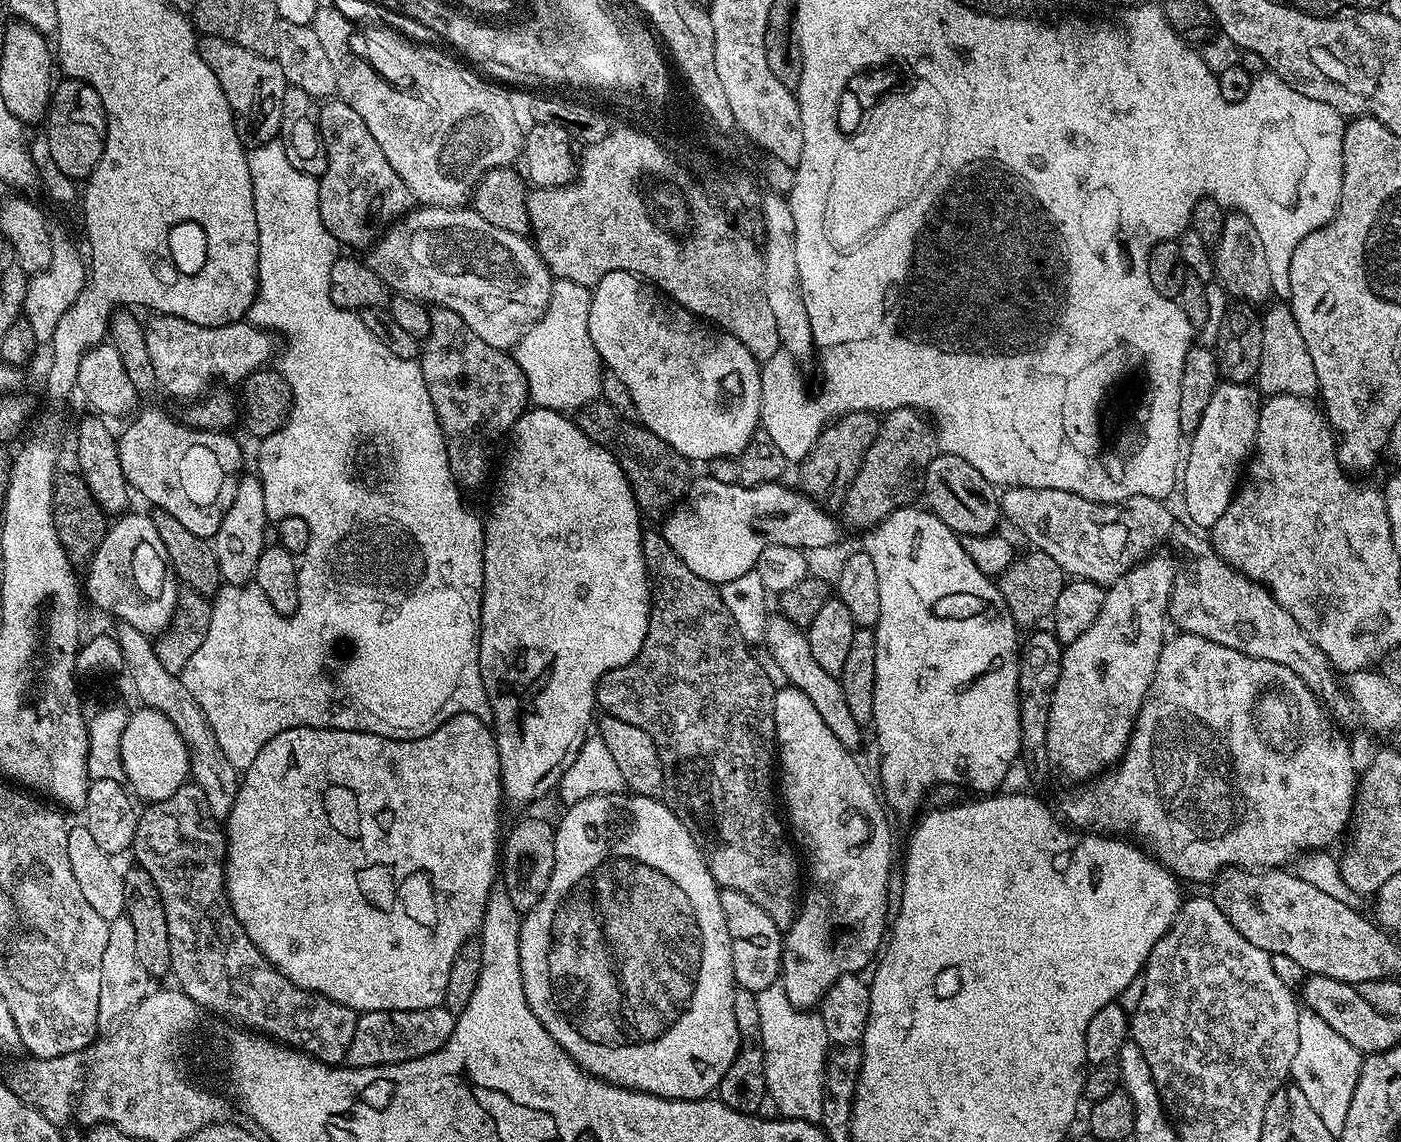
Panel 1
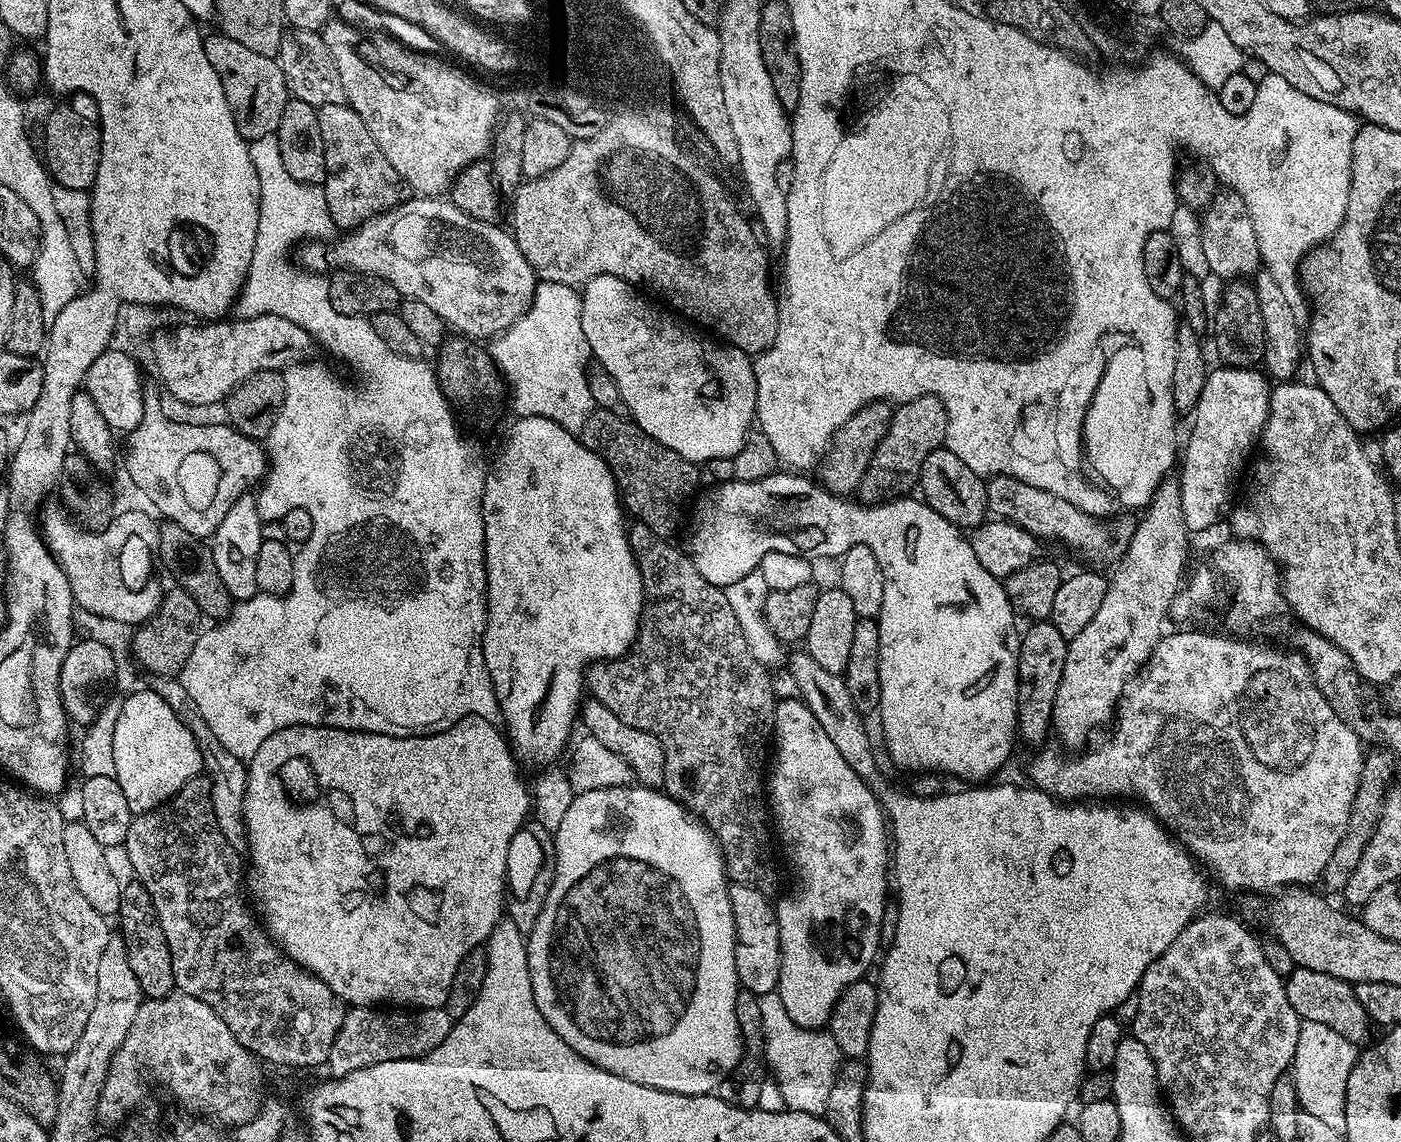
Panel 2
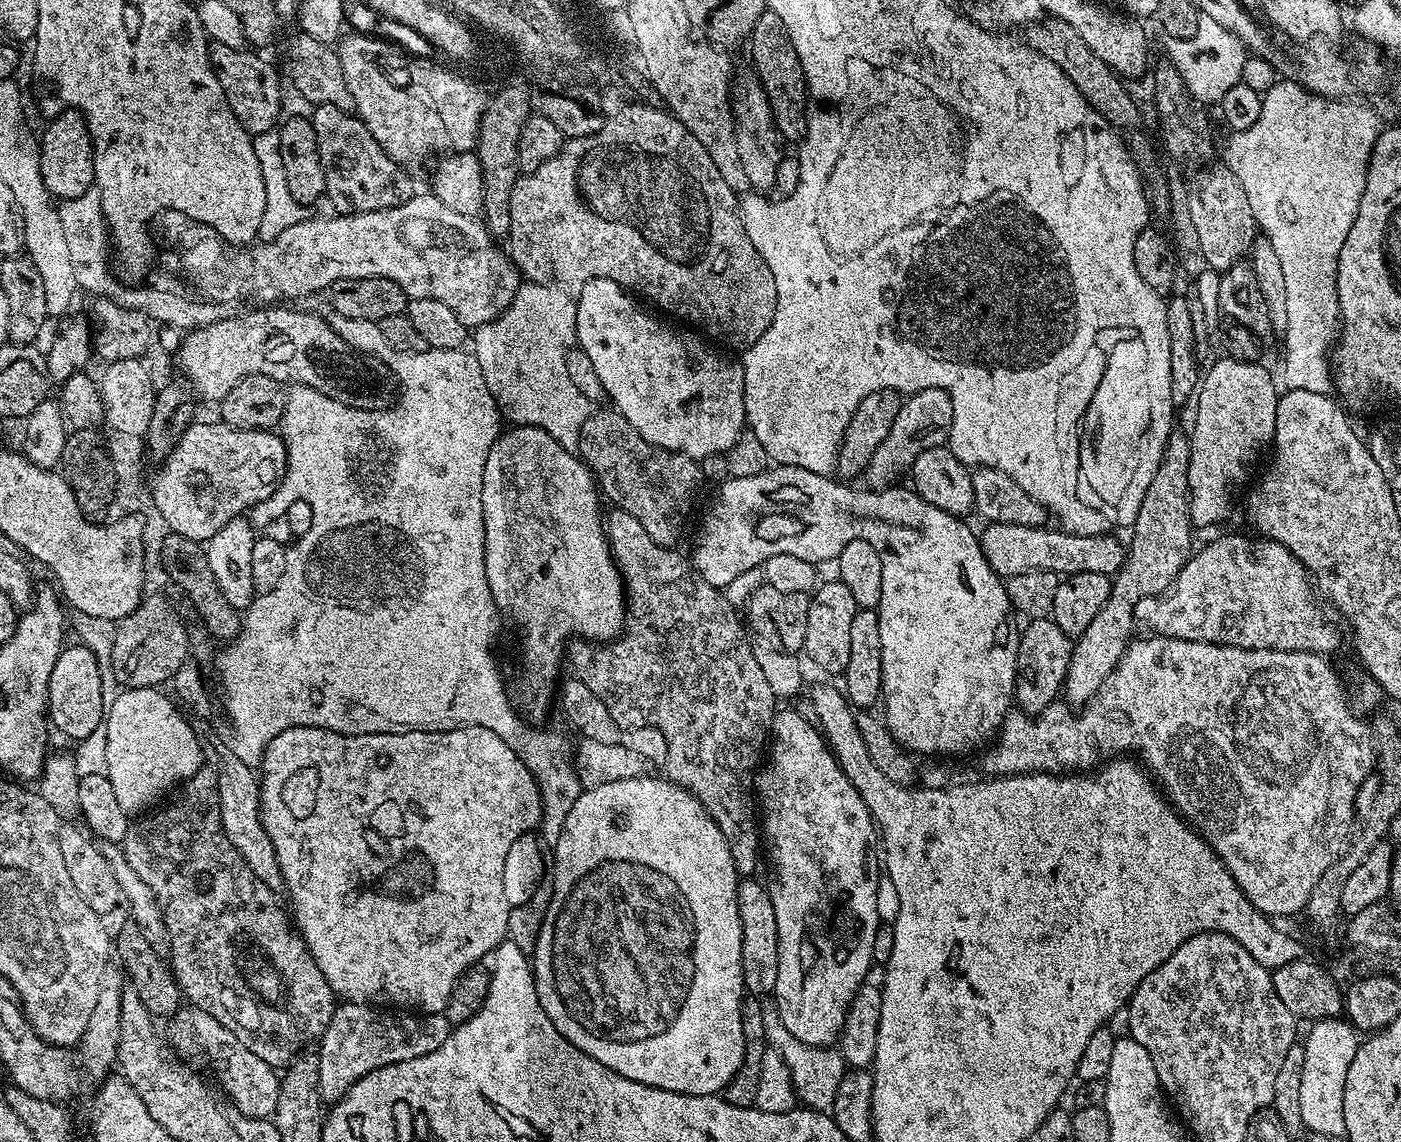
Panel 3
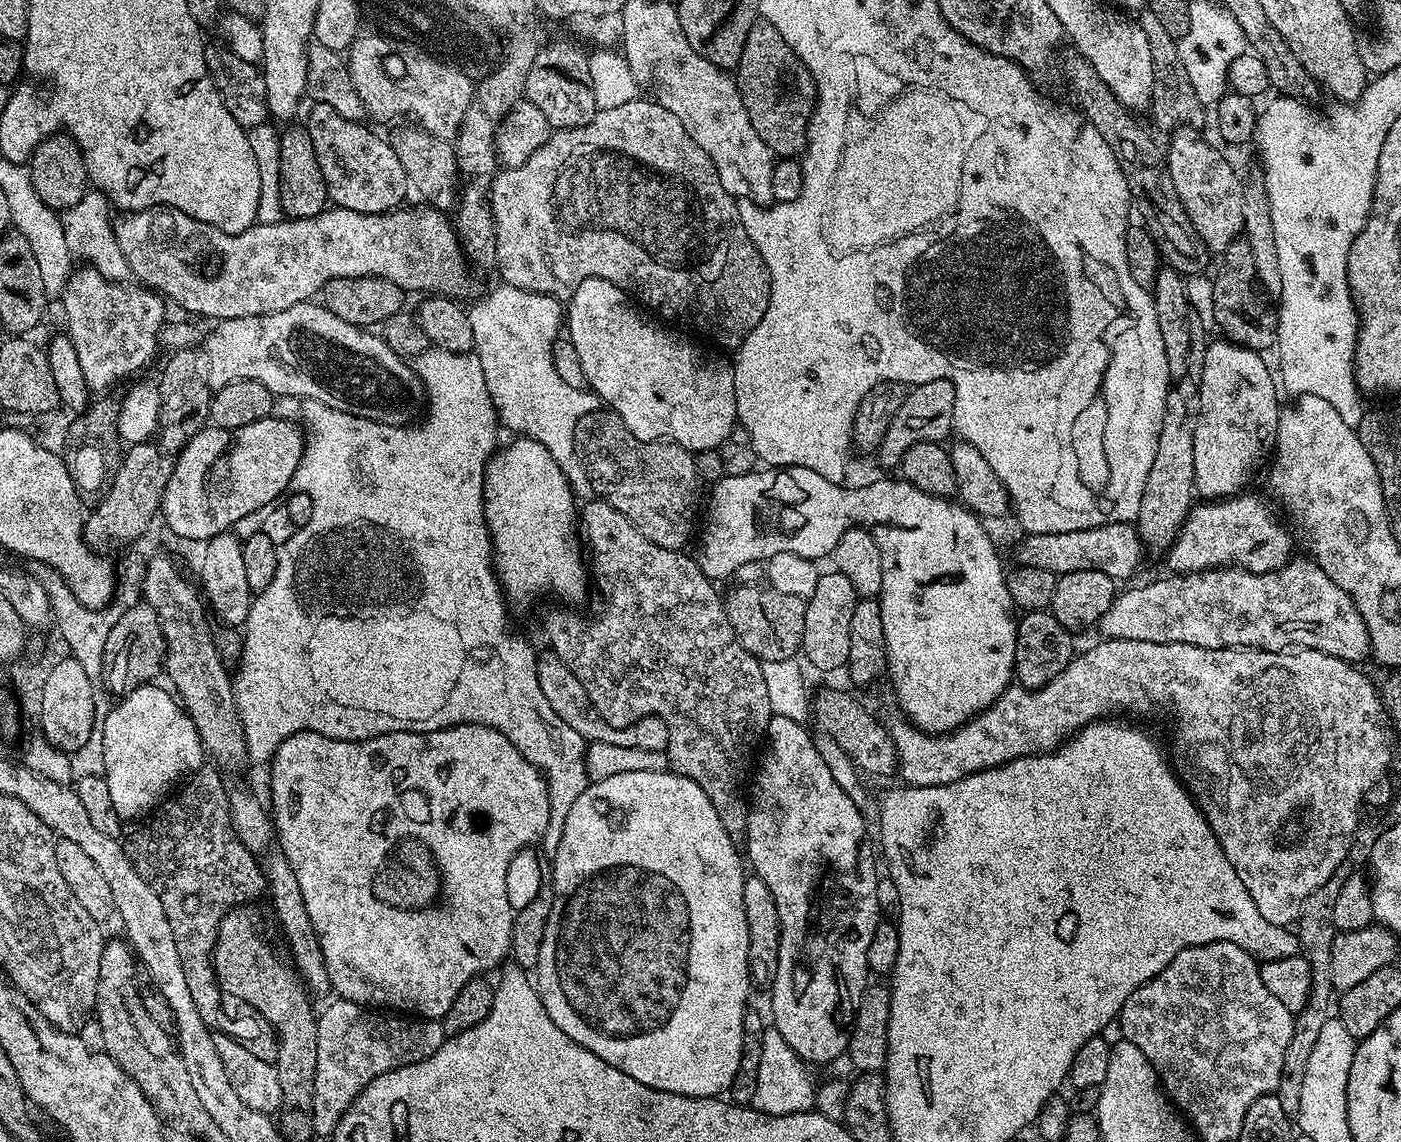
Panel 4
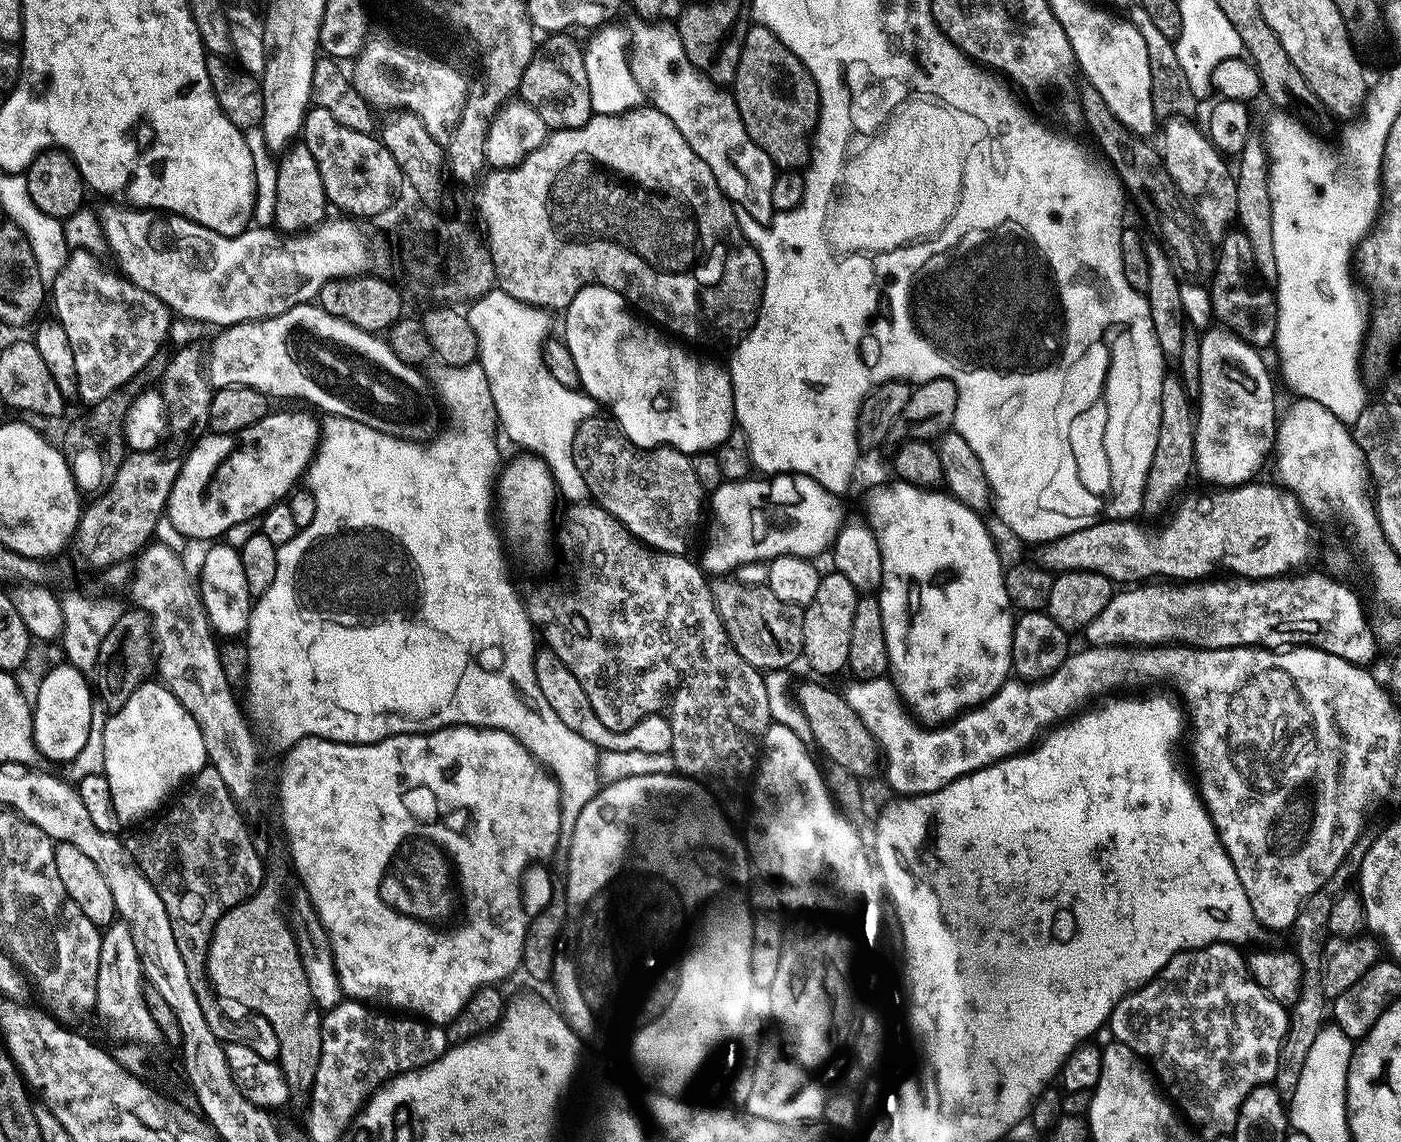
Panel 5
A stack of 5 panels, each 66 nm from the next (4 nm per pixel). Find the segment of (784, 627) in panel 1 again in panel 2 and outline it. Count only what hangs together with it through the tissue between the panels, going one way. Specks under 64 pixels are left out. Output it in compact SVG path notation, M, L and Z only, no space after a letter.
M800 650L787 657L786 671L792 675L792 680L796 683L799 699L803 700L806 706L818 718L822 725L822 730L830 734L830 739L834 746L838 746L838 751L846 762L850 762L850 770L858 774L863 780L872 782L876 776L876 752L872 749L872 744L868 741L868 732L864 729L865 717L861 716L859 710L854 706L854 701L850 699L850 690L846 690L846 682L843 676L830 674L823 666L818 666L814 658L806 650Z

